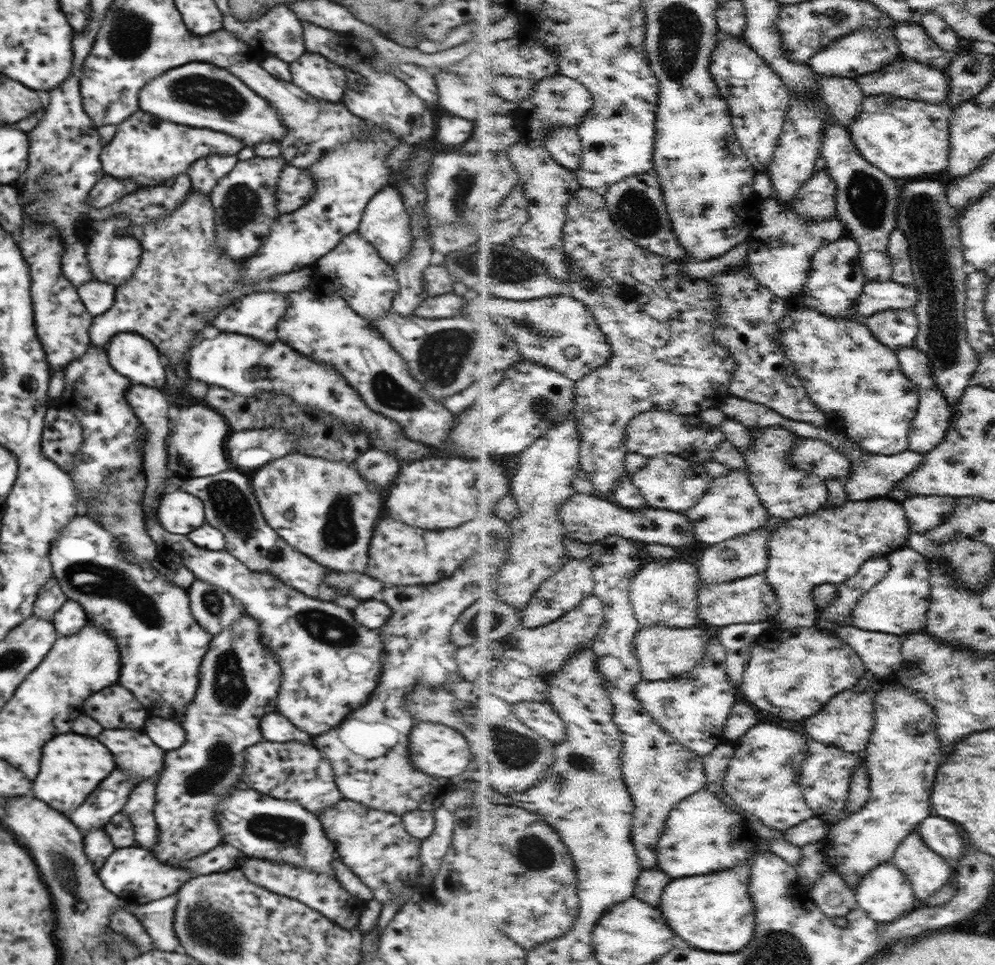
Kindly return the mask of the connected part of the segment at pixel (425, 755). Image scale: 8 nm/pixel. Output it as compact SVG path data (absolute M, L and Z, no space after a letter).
M420 722L418 726L412 728L408 752L418 770L422 768L424 774L438 776L438 778L452 778L452 776L462 774L468 768L472 758L465 737L458 734L456 730L450 730L448 726L438 726L432 722Z

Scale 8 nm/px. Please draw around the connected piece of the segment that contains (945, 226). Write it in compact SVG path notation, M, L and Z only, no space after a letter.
M928 177L924 180L914 180L903 190L899 209L899 228L908 236L915 274L914 286L918 288L922 296L920 305L916 309L916 314L921 322L921 333L917 338L916 345L931 359L937 386L944 391L945 398L950 402L952 410L971 384L970 379L973 379L974 371L979 363L979 354L967 341L965 327L967 275L964 272L965 261L960 239L961 232L956 221L958 218L955 216L957 213L948 202L947 185L937 179Z

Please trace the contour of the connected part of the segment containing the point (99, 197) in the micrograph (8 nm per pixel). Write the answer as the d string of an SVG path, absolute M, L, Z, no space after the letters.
M104 174L90 190L89 203L96 208L108 207L115 200L131 197L138 188L139 184L133 178L119 179Z

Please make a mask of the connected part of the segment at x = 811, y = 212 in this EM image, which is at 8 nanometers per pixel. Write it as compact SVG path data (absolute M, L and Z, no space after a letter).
M818 171L801 188L793 205L807 221L827 221L838 217L838 183L826 171Z

